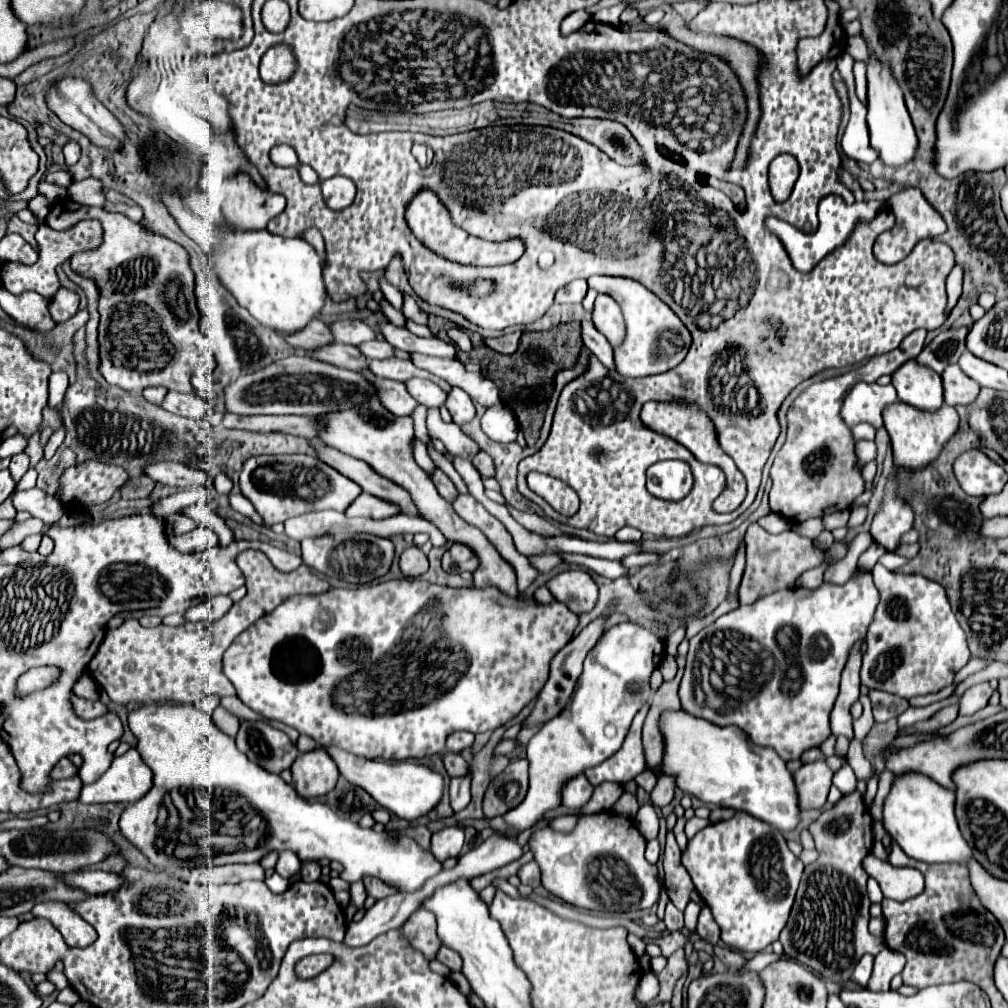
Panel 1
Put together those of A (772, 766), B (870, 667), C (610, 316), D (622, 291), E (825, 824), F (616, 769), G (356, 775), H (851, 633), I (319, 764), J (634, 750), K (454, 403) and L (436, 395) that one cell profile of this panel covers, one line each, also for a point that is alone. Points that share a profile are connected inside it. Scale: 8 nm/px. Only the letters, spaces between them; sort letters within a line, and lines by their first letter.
A
B
C
D
E
F J
G
H
I
K
L

